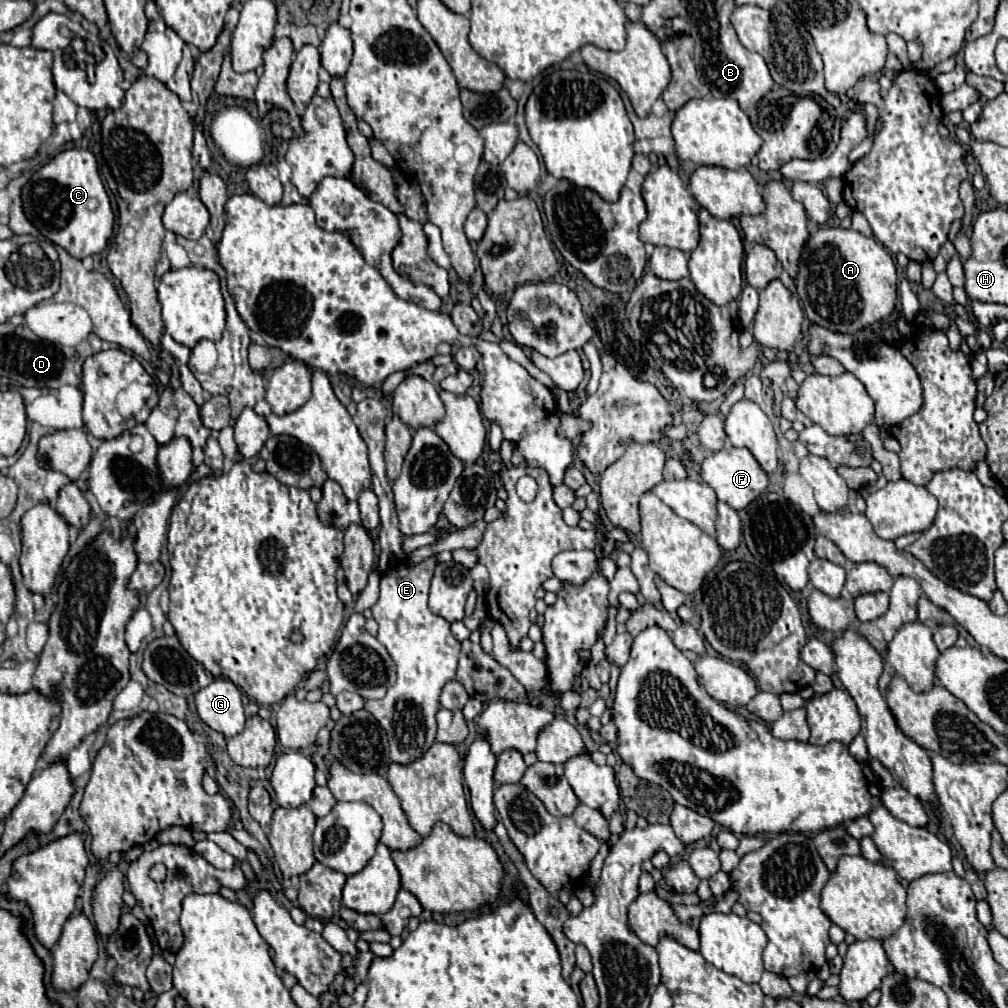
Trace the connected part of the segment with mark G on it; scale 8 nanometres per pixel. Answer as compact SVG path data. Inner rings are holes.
M213 680L207 688L195 694L195 704L201 720L225 738L233 738L243 732L245 712L241 692L231 680Z

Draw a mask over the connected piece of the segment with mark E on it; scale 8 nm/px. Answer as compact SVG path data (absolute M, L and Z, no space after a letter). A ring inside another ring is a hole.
M435 556L423 560L417 566L409 566L405 560L381 576L381 596L371 608L375 622L379 624L379 642L387 648L397 664L397 684L381 700L367 700L363 710L373 714L383 726L391 746L391 762L411 764L419 760L435 742L437 722L435 714L441 708L439 696L443 686L455 678L461 644L453 638L449 622L433 614L427 606L429 584L435 570Z

